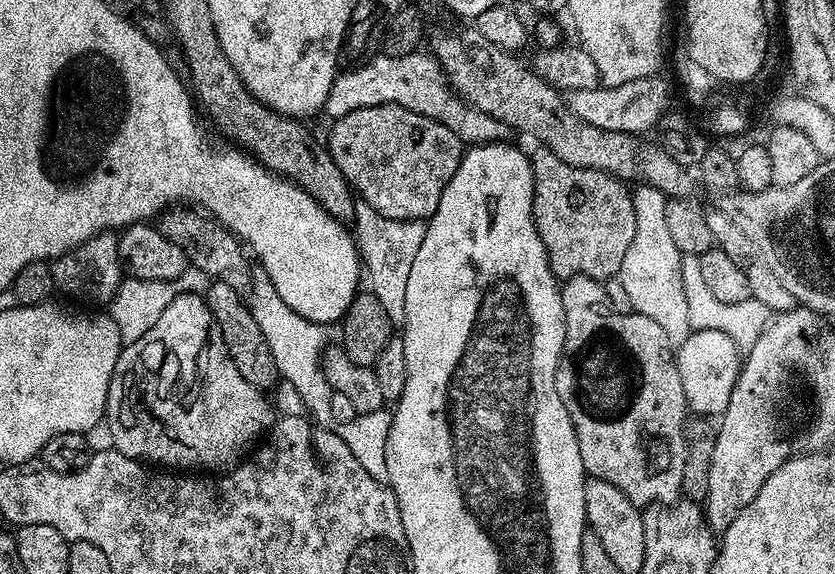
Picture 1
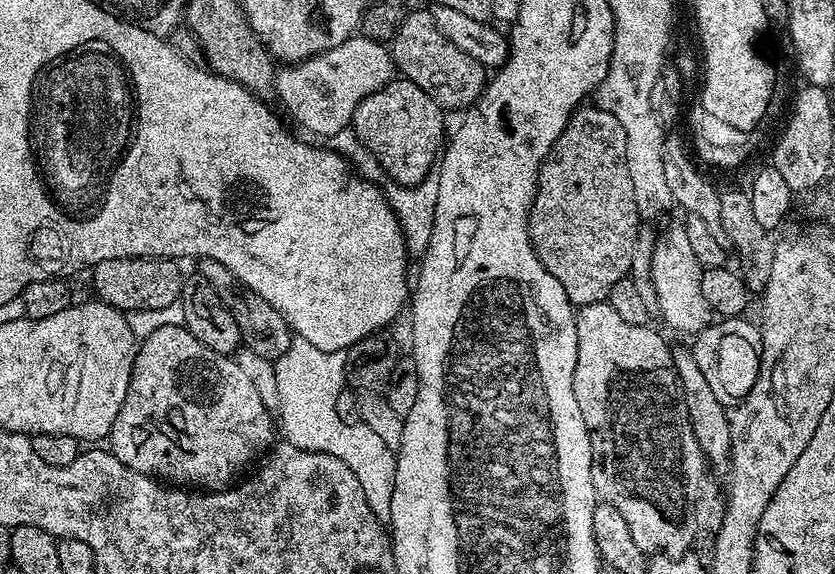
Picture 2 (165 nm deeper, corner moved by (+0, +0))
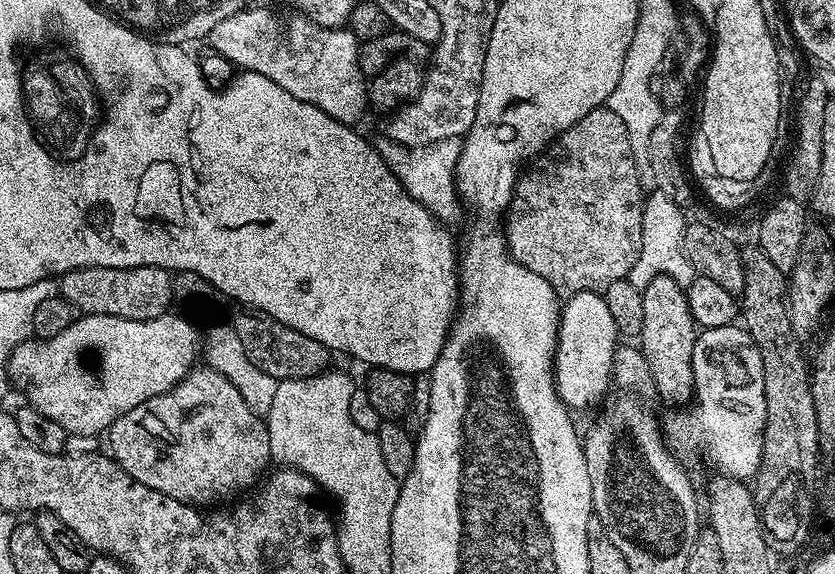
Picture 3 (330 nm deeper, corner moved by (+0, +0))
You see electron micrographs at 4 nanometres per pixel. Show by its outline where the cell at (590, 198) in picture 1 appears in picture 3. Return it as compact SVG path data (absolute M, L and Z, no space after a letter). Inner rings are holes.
M607 106L590 110L590 114L586 114L586 118L574 122L574 126L570 126L570 130L566 130L556 137L539 156L535 157L521 171L512 200L508 203L506 223L502 228L504 237L508 239L508 252L518 263L526 266L526 270L534 270L534 274L542 274L542 278L546 278L546 282L550 282L550 286L554 286L557 293L603 293L604 289L614 282L625 279L629 270L634 266L634 262L638 262L638 254L642 250L642 210L645 195L646 188L640 182L640 169L630 146L630 134L626 134L626 122L622 122L622 118L618 118L618 114L614 114Z

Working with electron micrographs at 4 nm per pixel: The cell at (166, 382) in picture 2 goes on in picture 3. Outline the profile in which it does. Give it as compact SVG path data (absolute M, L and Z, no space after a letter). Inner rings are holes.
M207 366L193 368L192 371L186 374L186 378L179 380L166 394L158 394L154 398L142 402L142 406L134 406L134 410L122 414L122 418L118 418L108 429L106 439L108 439L109 446L112 447L110 449L112 459L122 466L122 470L126 470L126 474L130 474L130 478L142 482L142 486L150 486L150 490L158 490L170 498L181 500L183 504L193 506L216 506L221 502L231 501L233 498L247 493L269 471L268 464L273 463L272 451L270 450L270 434L268 433L265 417L256 416L254 410L250 410L250 406L246 404L246 398L242 398L242 394L234 386L234 382L230 382L230 378L226 378L218 370Z

